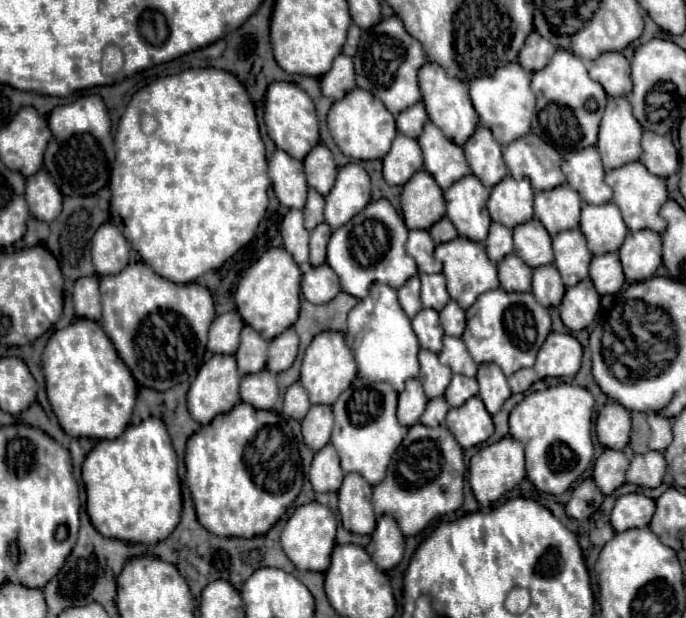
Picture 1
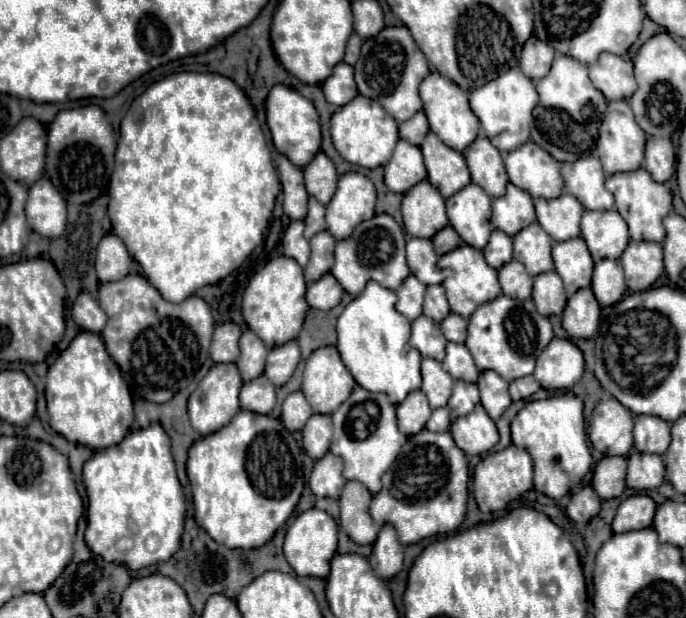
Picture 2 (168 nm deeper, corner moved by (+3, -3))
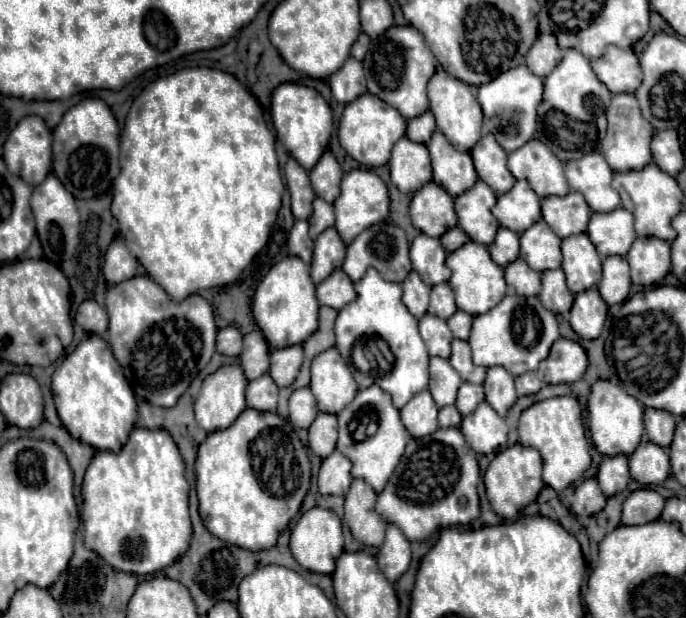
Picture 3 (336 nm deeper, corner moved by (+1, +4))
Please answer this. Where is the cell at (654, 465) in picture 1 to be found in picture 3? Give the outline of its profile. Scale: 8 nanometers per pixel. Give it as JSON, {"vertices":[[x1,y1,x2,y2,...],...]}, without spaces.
{"vertices":[[642,441,630,455,630,475,642,485,660,485,670,475,670,459,666,449,656,443]]}

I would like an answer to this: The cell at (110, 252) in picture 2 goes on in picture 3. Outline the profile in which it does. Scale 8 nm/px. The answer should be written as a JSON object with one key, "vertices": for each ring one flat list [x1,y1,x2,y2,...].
{"vertices":[[116,239,104,257,104,277,108,281,108,285,116,285,122,281,128,281,136,275,136,257,126,249,126,245]]}

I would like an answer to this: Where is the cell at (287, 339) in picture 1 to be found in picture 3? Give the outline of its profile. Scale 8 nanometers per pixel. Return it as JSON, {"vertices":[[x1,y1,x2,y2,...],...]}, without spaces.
{"vertices":[[292,345,284,349,274,349,270,355,270,375,278,387,288,387,294,383,302,365,302,345]]}

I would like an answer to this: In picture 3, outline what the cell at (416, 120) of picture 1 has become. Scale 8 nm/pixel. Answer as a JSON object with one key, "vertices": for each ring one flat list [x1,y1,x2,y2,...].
{"vertices":[[426,111,424,115,410,119,408,121,408,131,406,137,414,143,428,143,428,139,432,137,436,125,434,125,434,115,430,111]]}

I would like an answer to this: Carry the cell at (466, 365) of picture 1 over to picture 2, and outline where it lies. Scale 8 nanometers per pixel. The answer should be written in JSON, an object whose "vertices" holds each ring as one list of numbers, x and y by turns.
{"vertices":[[448,342,446,344,446,358,442,362,442,368,452,374,456,380,466,380,466,382,476,382,480,370,476,368,470,352,466,350,464,344]]}

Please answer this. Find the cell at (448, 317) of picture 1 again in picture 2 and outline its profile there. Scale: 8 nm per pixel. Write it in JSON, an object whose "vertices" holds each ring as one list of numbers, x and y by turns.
{"vertices":[[450,312,442,322,442,332,444,332,444,338,450,340,450,342,464,342,466,340,466,330,468,330,468,320]]}

